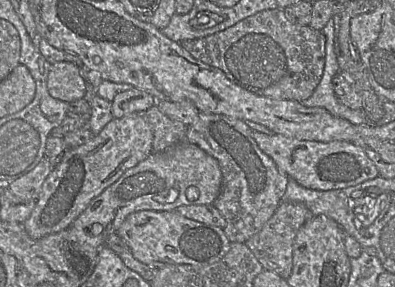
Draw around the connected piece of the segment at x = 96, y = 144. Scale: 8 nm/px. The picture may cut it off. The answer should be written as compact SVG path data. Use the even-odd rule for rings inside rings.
M132 113L122 118L113 118L100 133L93 135L87 143L70 149L62 161L53 168L43 183L32 213L22 223L25 231L31 238L40 239L68 229L95 197L116 182L128 169L138 165L153 152L152 144L153 131L144 113Z

